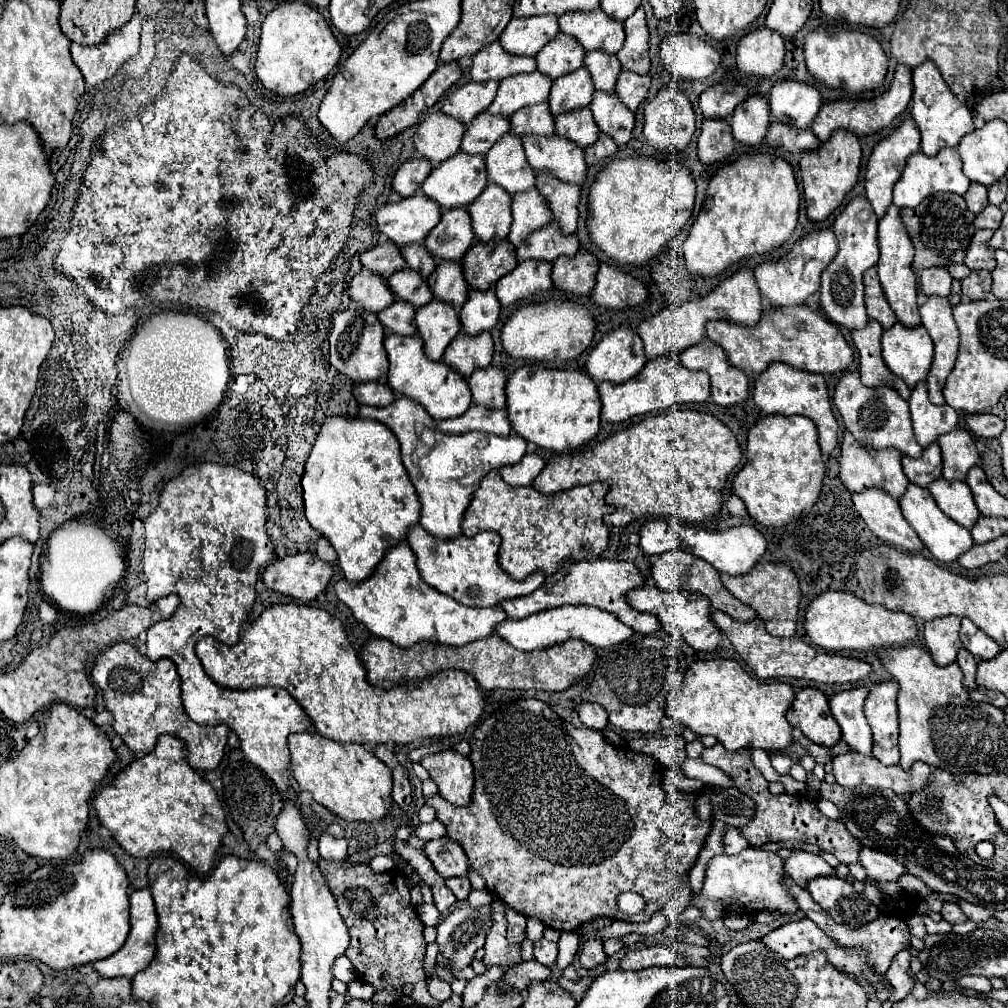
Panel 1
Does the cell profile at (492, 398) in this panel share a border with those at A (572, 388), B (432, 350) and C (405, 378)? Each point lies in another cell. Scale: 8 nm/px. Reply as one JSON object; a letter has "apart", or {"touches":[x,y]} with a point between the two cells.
{"A":{"touches":[506,393]},"B":"apart","C":{"touches":[469,390]}}

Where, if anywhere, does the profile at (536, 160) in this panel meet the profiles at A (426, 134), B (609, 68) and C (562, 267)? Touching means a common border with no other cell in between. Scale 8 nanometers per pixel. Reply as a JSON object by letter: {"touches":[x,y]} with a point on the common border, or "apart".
{"A":"apart","B":"apart","C":"apart"}

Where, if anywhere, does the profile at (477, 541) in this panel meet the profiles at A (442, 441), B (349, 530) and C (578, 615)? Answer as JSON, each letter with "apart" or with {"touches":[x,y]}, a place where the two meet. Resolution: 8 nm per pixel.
{"A":{"touches":[437,536]},"B":{"touches":[408,529]},"C":"apart"}

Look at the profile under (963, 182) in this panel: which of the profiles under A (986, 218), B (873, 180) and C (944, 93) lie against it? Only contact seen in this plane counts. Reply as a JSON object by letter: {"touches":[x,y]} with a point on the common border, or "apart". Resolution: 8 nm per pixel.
{"A":"apart","B":{"touches":[901,173]},"C":{"touches":[938,152]}}

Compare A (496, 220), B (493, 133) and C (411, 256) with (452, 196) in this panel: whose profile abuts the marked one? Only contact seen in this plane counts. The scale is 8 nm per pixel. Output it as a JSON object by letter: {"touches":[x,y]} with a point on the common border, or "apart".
{"A":{"touches":[479,195]},"B":{"touches":[471,154]},"C":"apart"}

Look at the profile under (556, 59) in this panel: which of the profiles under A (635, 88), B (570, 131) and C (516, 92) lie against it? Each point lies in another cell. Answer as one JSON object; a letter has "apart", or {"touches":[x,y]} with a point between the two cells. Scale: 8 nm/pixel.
{"A":"apart","B":"apart","C":{"touches":[544,73]}}

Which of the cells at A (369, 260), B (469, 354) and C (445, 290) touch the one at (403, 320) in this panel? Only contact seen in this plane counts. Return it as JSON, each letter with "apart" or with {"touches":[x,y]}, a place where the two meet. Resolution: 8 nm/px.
{"A":"apart","B":"apart","C":"apart"}

